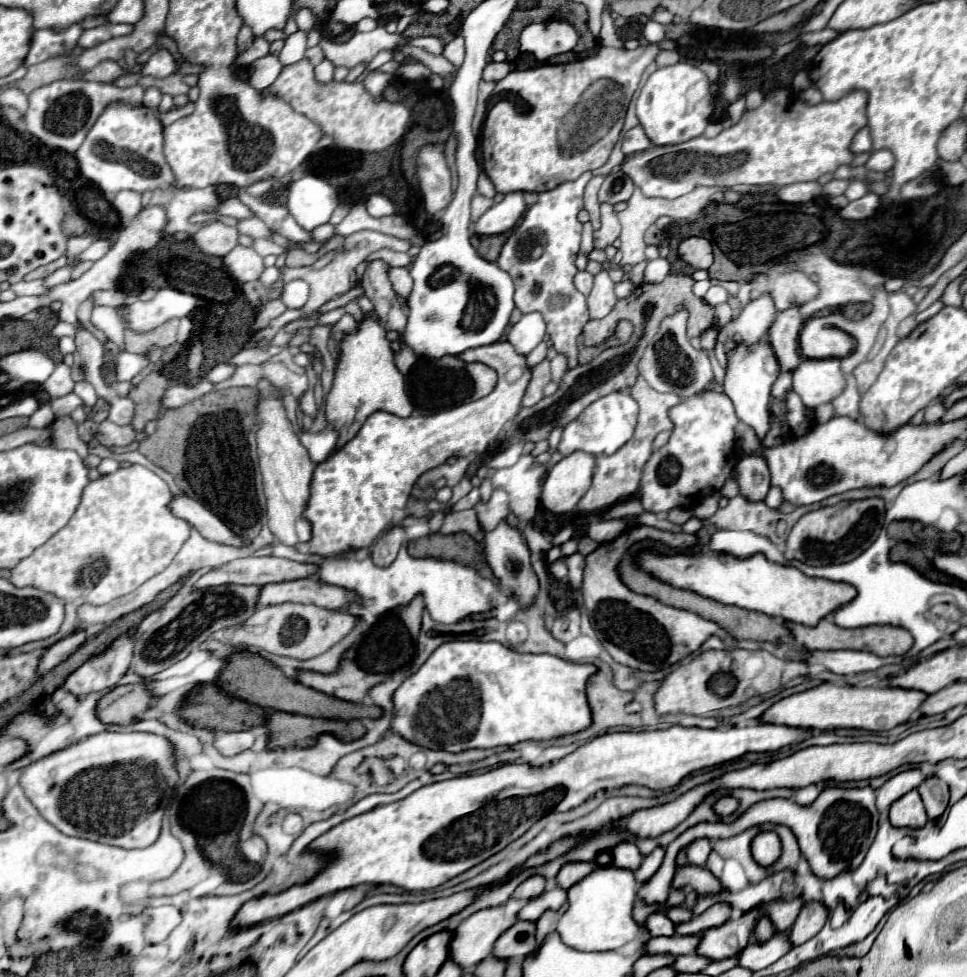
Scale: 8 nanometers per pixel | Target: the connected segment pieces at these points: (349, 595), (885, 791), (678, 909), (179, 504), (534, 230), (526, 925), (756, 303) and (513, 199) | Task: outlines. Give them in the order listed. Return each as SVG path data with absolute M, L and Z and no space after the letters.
M299 578L291 582L275 582L261 586L259 606L281 604L281 602L303 602L303 604L325 606L329 610L345 610L347 604L355 604L359 600L353 592L321 584L315 578Z
M909 768L909 770L903 770L903 772L891 776L891 778L877 790L877 808L879 808L879 812L889 810L889 806L891 806L897 798L901 798L901 796L907 794L909 790L917 788L923 780L925 780L925 776L921 774L919 768Z
M673 906L673 908L669 908L667 910L667 916L675 922L675 924L681 924L681 922L687 922L687 920L691 920L691 910L687 908L687 906Z
M187 494L173 496L173 500L169 502L169 508L171 508L171 512L177 518L183 518L193 528L197 528L207 540L221 542L221 544L231 544L231 546L243 546L243 544L247 544L239 536L235 536L233 530L227 528L211 510L207 510L201 502L193 500Z
M591 172L581 174L573 182L565 182L553 190L541 192L539 200L527 210L523 220L507 238L497 264L515 284L515 306L527 312L541 312L547 322L547 334L559 354L569 358L569 368L577 366L577 336L583 332L587 314L587 298L575 290L573 276L577 274L575 258L581 244L583 224L577 220L583 208L583 190L591 180Z
M519 920L515 926L511 926L509 930L505 930L505 934L501 934L501 938L495 942L493 956L505 958L505 960L525 958L537 946L537 942L535 942L535 930L537 930L535 922Z
M763 294L755 300L751 300L743 308L741 316L737 320L729 322L727 326L723 326L721 330L735 330L735 334L743 342L757 342L763 336L767 336L767 330L771 328L775 316L777 316L777 308L775 308L771 294Z
M511 192L503 198L503 202L491 206L475 222L475 232L477 234L503 234L519 222L525 210L527 210L527 204L523 198L523 192Z

